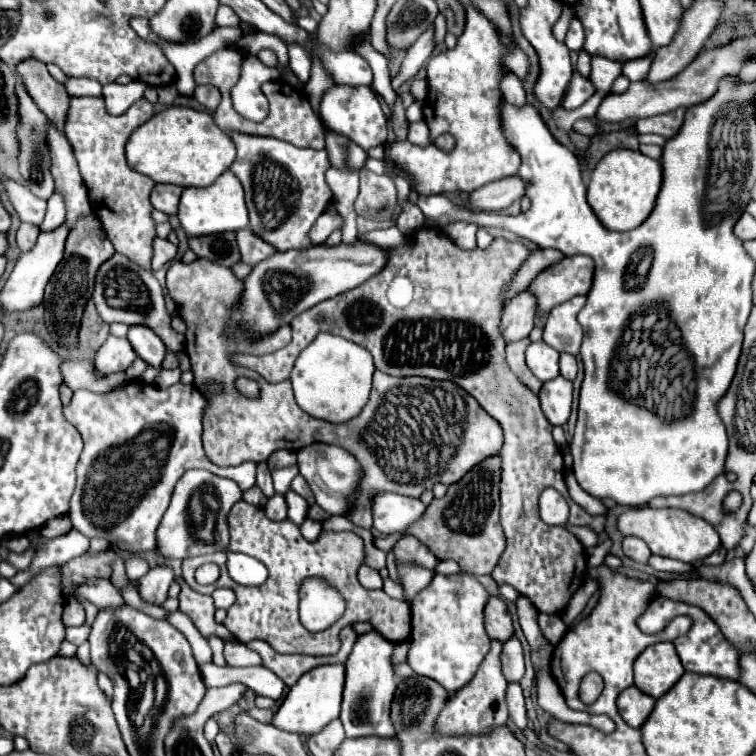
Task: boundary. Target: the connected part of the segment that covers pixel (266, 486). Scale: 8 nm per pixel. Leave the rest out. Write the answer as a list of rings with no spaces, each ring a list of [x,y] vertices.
[[[266,462],[258,464],[258,478],[256,478],[256,484],[260,486],[260,490],[262,490],[268,498],[276,494],[276,492],[274,492],[274,486],[272,486],[272,476],[270,476],[270,472],[268,472]]]

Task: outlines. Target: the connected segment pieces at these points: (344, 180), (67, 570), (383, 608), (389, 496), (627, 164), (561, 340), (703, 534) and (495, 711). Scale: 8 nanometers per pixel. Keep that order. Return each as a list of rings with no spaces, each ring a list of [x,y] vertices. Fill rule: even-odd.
[[[330,168],[326,172],[326,182],[334,192],[334,206],[344,218],[344,230],[342,230],[344,244],[354,244],[354,238],[358,236],[354,203],[359,194],[359,174],[360,170],[350,170],[350,168],[342,170]]]
[[[106,550],[100,554],[82,554],[78,558],[72,558],[68,562],[64,562],[60,568],[60,576],[62,576],[62,592],[64,596],[68,596],[68,590],[74,584],[82,584],[86,580],[92,578],[110,578],[112,568],[110,562],[118,558],[118,554],[114,550]]]
[[[244,500],[236,502],[228,514],[230,524],[230,552],[242,552],[256,556],[260,562],[266,564],[270,576],[262,586],[248,588],[236,584],[226,570],[226,552],[214,552],[198,558],[188,558],[182,562],[182,572],[186,584],[200,592],[200,594],[212,594],[216,588],[230,588],[236,594],[236,604],[228,608],[228,618],[224,620],[224,626],[228,632],[242,644],[248,644],[252,640],[264,640],[268,642],[276,652],[290,654],[336,654],[338,652],[338,632],[354,622],[368,622],[374,630],[378,630],[384,638],[396,642],[406,638],[410,634],[410,608],[402,600],[390,598],[384,590],[366,590],[358,578],[356,570],[364,562],[364,542],[354,532],[322,532],[316,542],[306,542],[300,534],[300,528],[292,524],[290,520],[274,522],[266,518],[264,510],[258,506],[252,506]],[[214,562],[222,568],[222,574],[218,582],[212,586],[200,586],[194,580],[194,572],[198,566]],[[308,576],[322,576],[330,580],[346,598],[346,612],[344,616],[330,628],[322,632],[308,632],[300,618],[298,618],[298,590],[304,578]]]
[[[374,492],[370,502],[372,502],[374,528],[382,534],[406,532],[408,526],[416,518],[420,518],[426,510],[426,506],[418,498],[392,492]]]
[[[612,150],[608,152],[594,168],[588,184],[588,202],[598,216],[598,220],[608,230],[634,230],[638,228],[652,212],[656,196],[662,186],[662,164],[650,156],[640,154],[638,150]]]
[[[578,296],[570,302],[552,308],[544,326],[544,342],[556,348],[558,352],[568,352],[576,356],[582,344],[582,326],[578,324],[576,316],[584,308],[584,304],[586,298]]]
[[[650,506],[634,508],[634,510],[624,512],[618,518],[618,528],[624,536],[642,538],[648,544],[648,548],[652,550],[652,554],[668,552],[668,554],[662,554],[662,556],[682,560],[682,562],[702,560],[720,546],[718,532],[708,522],[704,522],[702,518],[692,516],[692,514],[688,514],[686,510],[680,510],[680,508],[660,508],[660,510],[654,510]]]
[[[492,642],[490,654],[482,660],[482,666],[478,668],[478,674],[474,680],[468,682],[466,688],[460,688],[452,694],[452,698],[446,702],[444,710],[436,718],[434,730],[442,736],[468,736],[468,734],[486,734],[492,728],[506,726],[508,724],[508,708],[506,708],[506,678],[500,670],[500,650],[502,644]]]

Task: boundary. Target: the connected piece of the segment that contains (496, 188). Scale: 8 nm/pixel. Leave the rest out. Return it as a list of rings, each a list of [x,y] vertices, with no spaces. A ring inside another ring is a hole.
[[[508,176],[496,182],[490,182],[470,194],[470,204],[480,210],[504,210],[514,200],[520,200],[526,194],[526,180],[520,176]]]

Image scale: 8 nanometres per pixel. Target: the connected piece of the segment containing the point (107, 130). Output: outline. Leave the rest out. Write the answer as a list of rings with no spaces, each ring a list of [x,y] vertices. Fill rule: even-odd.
[[[70,98],[70,110],[66,120],[66,138],[74,148],[74,156],[88,188],[92,210],[104,224],[104,230],[114,244],[116,252],[126,254],[138,266],[150,270],[152,240],[156,238],[156,222],[152,220],[150,192],[156,186],[148,176],[128,168],[124,146],[130,134],[150,120],[154,114],[152,104],[142,98],[134,102],[126,114],[110,116],[104,110],[104,98]]]

